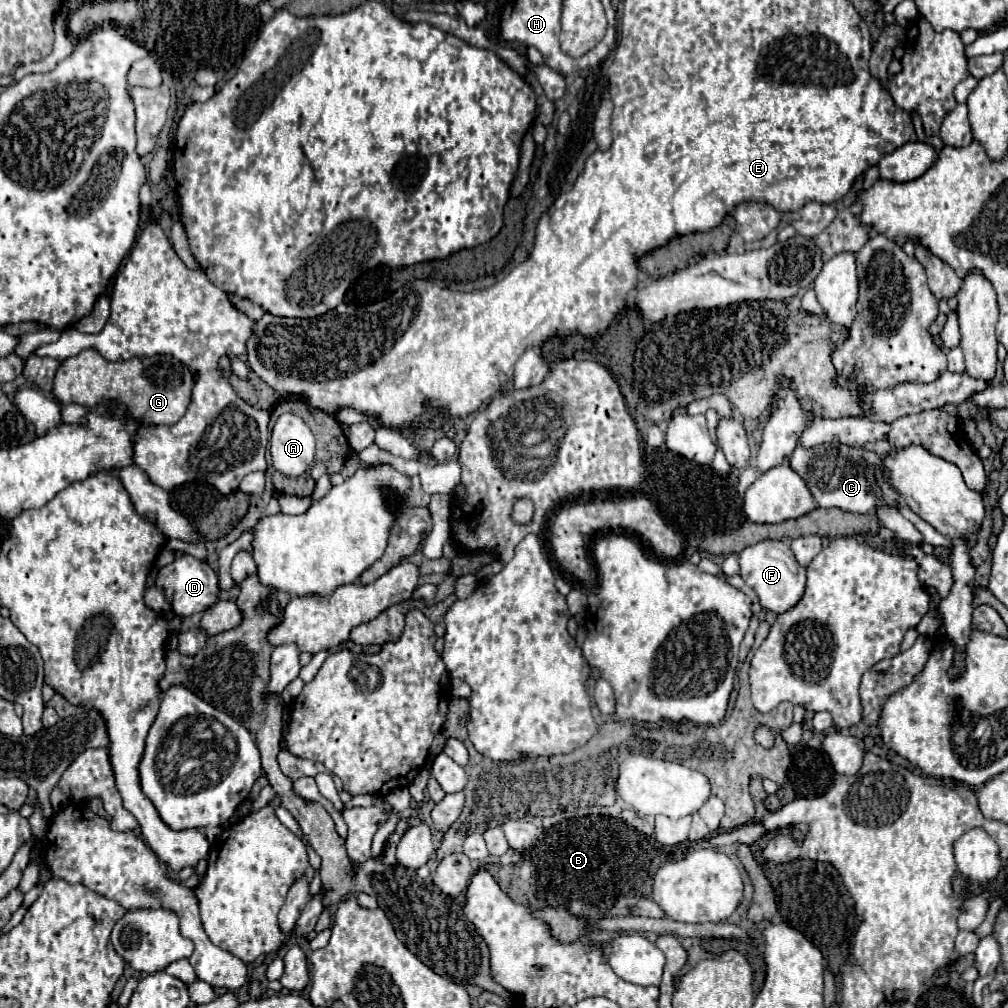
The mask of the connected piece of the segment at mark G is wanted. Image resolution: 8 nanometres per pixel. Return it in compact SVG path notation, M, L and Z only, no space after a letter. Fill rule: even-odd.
M84 349L76 357L62 361L56 379L54 395L62 405L78 403L96 407L100 403L126 403L134 417L150 425L176 423L188 409L192 399L194 375L188 365L170 355L134 357L128 361L106 361L96 349Z

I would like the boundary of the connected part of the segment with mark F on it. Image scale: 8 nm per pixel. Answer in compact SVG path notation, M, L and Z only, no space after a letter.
M760 541L746 547L740 555L740 577L760 599L760 605L776 615L792 609L804 595L806 587L806 569L798 565L796 557L790 551L788 541Z

